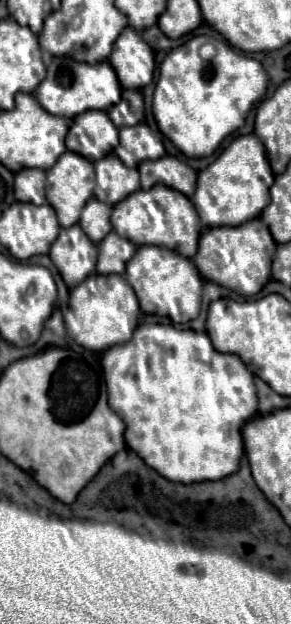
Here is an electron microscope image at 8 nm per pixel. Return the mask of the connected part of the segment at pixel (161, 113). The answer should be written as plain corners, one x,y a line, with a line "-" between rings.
199,35
175,47
161,63
153,94
153,115
161,133
171,139
185,157
211,157
233,131
245,125
247,113
265,95
267,81
267,71
257,59
243,55
225,41

